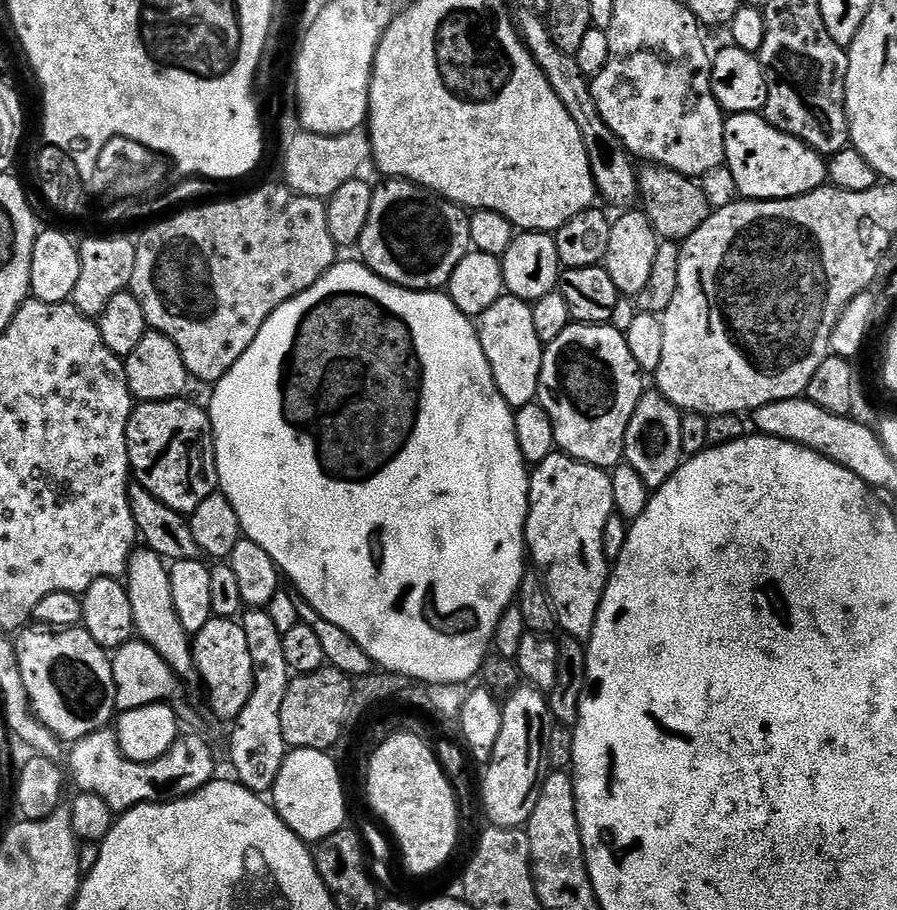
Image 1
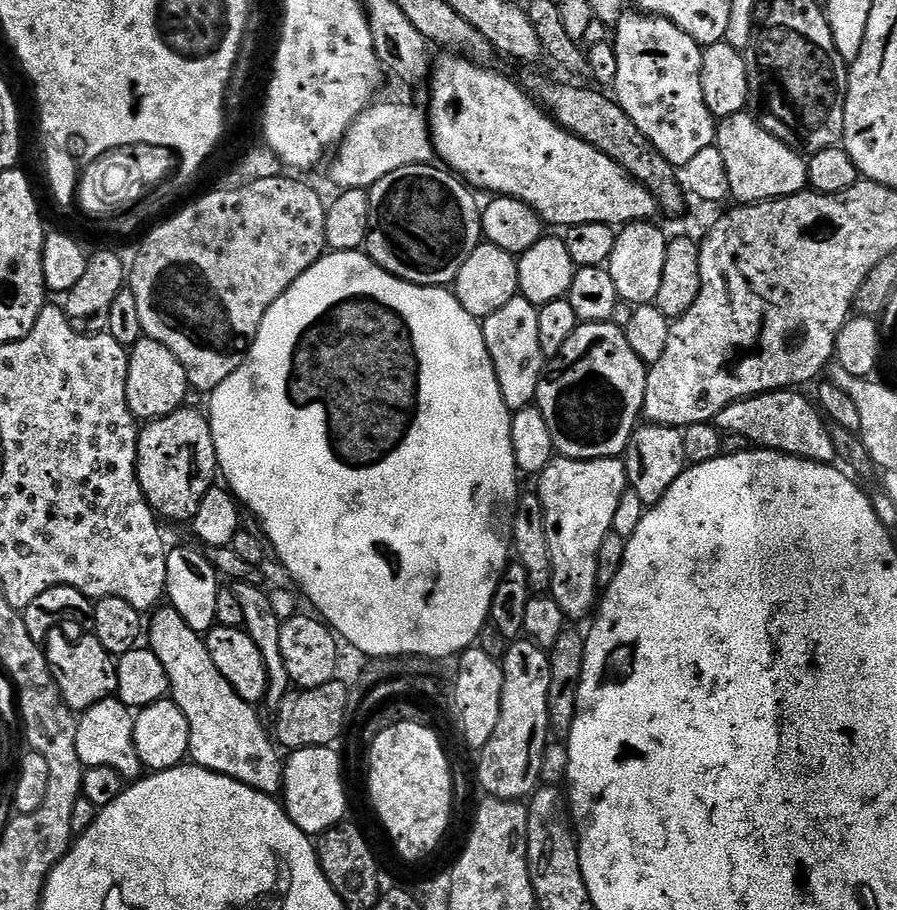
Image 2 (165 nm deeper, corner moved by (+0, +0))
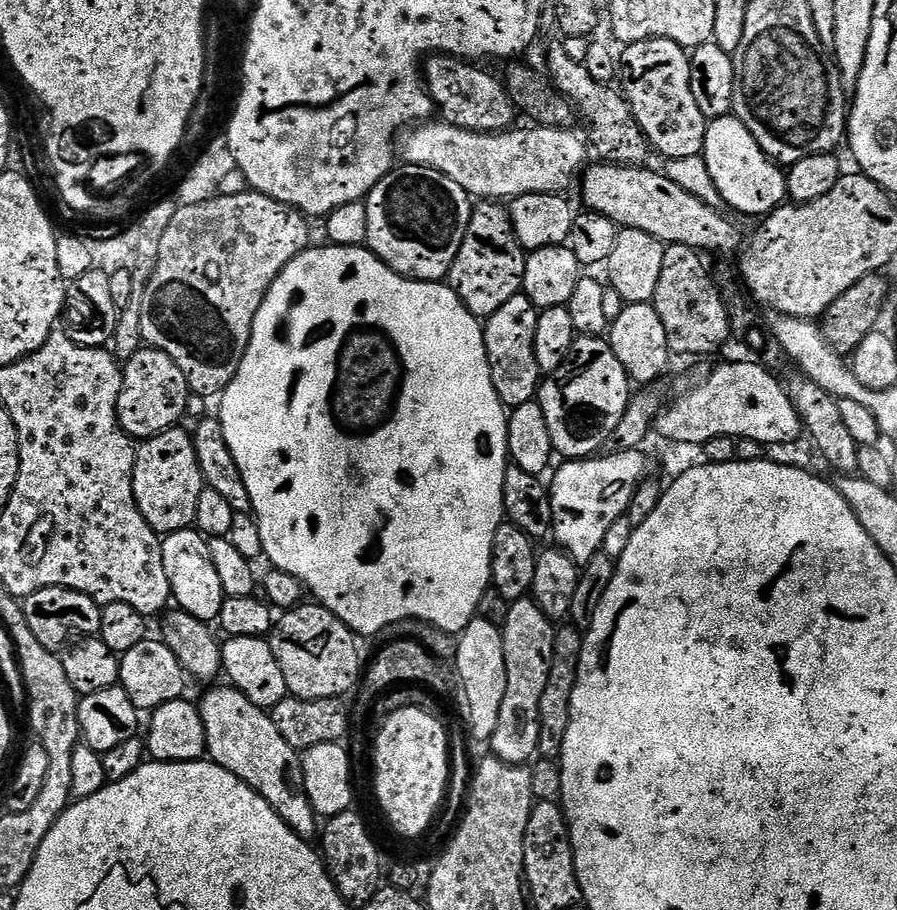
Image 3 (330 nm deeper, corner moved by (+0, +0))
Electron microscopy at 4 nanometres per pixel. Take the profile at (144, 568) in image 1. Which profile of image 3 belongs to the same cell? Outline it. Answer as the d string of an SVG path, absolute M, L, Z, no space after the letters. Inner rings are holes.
M223 687L210 689L198 700L202 726L206 730L207 759L250 785L290 830L311 841L318 832L318 817L306 794L301 753L278 734L278 726L274 726L265 709L254 706L254 702L236 688Z

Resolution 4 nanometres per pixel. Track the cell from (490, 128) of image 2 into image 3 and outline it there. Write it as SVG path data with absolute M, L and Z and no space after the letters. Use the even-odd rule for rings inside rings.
M596 162L593 168L592 165L585 167L582 184L583 180L583 207L610 218L620 228L646 230L646 234L658 238L666 246L685 244L705 253L728 254L724 252L741 247L739 230L723 216L725 213L721 209L711 208L706 202L687 193L677 182L665 176L663 171L651 172L648 166Z

